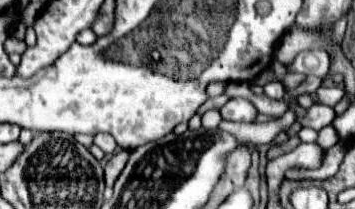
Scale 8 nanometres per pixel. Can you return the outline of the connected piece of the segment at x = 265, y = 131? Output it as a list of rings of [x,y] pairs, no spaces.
[[[287,111],[281,119],[277,121],[267,121],[267,123],[223,123],[223,129],[231,131],[237,141],[241,145],[247,145],[251,147],[253,143],[259,143],[259,141],[273,141],[277,137],[277,133],[289,125],[295,123],[295,111]]]

